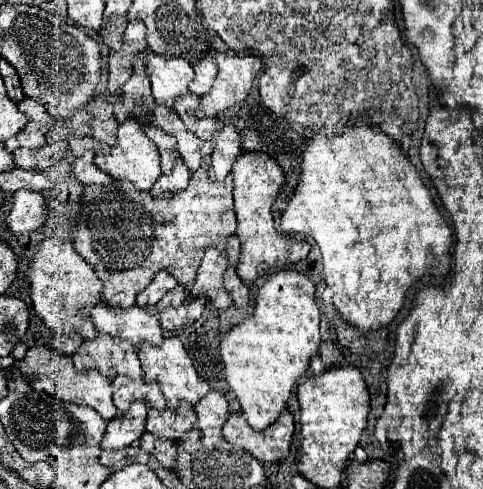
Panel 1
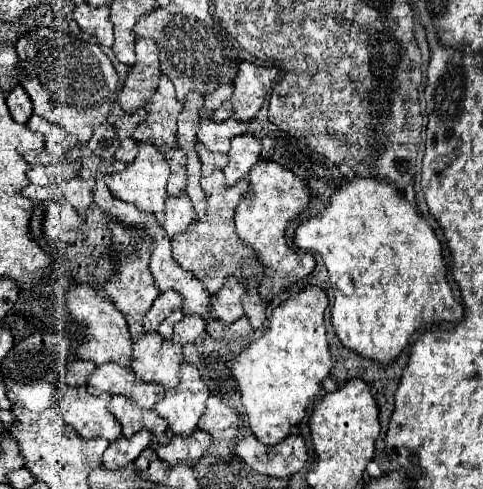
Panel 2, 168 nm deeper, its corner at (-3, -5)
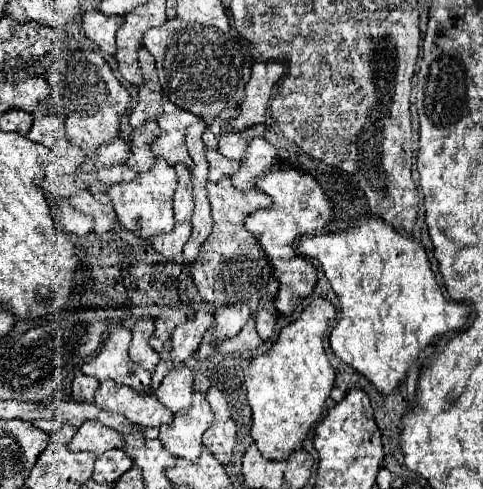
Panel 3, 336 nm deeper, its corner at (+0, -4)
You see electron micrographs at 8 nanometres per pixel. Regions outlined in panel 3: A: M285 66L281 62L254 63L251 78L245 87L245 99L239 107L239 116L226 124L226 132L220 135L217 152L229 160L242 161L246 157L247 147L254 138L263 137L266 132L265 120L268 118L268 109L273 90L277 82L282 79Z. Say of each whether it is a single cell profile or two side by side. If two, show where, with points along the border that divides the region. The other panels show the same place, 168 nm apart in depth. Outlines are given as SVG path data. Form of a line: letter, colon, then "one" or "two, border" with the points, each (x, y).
A: two, border (263, 124), (257, 123), (242, 131), (226, 132)

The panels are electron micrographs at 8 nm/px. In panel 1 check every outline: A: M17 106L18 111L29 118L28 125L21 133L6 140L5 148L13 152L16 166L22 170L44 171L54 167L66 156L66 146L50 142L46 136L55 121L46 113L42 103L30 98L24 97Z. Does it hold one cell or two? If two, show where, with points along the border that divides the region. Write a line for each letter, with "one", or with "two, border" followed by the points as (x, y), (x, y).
A: two, border (48, 141), (40, 148), (17, 147), (12, 151)

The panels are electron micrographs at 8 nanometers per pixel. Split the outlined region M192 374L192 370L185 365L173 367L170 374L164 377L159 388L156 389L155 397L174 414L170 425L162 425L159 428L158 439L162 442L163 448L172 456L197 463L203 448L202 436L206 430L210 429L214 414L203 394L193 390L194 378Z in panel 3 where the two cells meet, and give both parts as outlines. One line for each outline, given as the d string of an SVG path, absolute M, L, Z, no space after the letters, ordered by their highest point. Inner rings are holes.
M185 365L173 367L155 391L155 397L174 415L185 414L190 410L194 391L192 374L192 370Z
M193 391L193 403L185 414L174 415L170 425L162 425L158 439L172 456L197 463L202 453L202 436L210 429L214 414L208 401Z

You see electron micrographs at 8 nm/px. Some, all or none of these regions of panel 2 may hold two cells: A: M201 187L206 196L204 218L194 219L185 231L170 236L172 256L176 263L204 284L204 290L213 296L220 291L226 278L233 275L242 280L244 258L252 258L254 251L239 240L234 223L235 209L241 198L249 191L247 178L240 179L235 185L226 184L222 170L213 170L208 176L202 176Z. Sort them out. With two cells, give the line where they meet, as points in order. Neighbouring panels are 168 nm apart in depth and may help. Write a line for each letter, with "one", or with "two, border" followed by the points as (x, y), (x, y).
A: one

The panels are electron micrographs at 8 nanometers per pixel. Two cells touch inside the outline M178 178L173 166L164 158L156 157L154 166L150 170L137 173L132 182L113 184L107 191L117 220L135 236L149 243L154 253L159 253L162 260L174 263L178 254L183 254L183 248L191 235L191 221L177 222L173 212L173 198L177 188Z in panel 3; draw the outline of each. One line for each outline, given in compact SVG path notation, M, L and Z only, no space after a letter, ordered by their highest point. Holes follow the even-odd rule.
M156 157L154 166L150 170L137 173L132 182L113 184L107 191L113 208L116 211L117 220L135 236L149 243L159 235L172 233L177 223L173 212L173 198L177 188L178 178L173 166L170 166L164 158Z
M191 221L177 222L172 233L156 236L149 242L149 248L153 249L154 253L159 253L165 262L174 263L174 258L178 254L183 254L191 230Z

